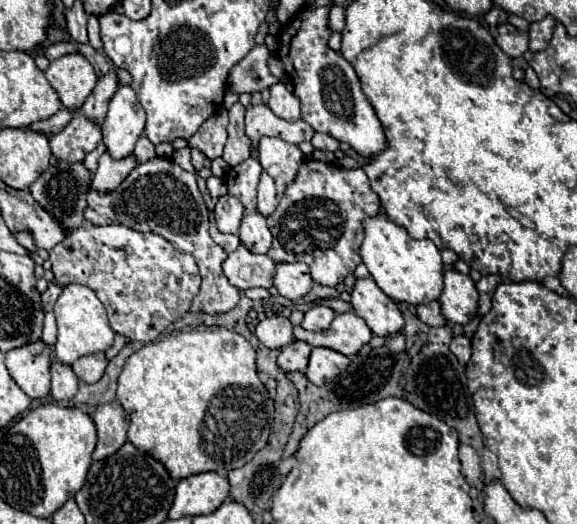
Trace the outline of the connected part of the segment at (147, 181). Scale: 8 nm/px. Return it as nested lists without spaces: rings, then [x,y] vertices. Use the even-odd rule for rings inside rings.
[[[154,157],[140,163],[118,189],[110,193],[98,193],[92,187],[86,193],[88,207],[84,217],[94,225],[124,225],[136,231],[152,231],[168,239],[176,249],[190,253],[202,275],[202,289],[194,297],[190,311],[202,313],[226,313],[236,307],[240,291],[230,285],[222,273],[222,261],[226,251],[214,243],[208,231],[208,207],[198,189],[194,173],[184,171],[174,159]]]

